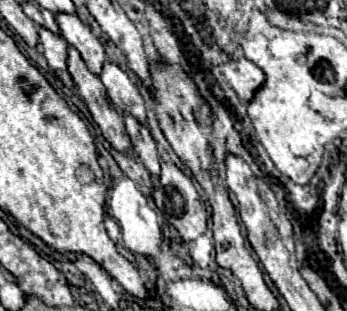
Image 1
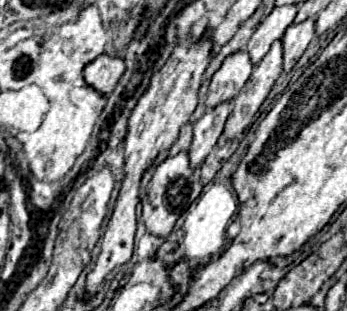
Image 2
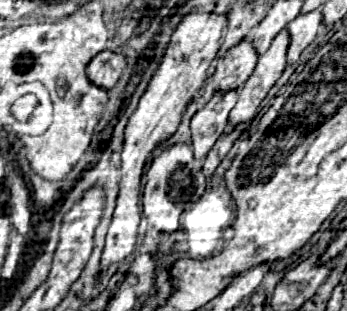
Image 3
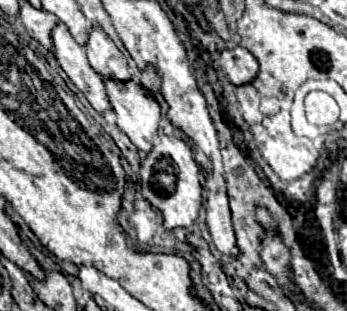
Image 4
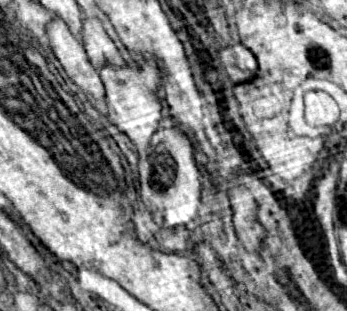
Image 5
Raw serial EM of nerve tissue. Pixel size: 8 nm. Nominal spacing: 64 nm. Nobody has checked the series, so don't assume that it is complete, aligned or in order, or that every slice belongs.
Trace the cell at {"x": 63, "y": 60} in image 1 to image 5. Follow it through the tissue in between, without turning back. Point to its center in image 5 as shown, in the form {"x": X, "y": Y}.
{"x": 30, "y": 13}

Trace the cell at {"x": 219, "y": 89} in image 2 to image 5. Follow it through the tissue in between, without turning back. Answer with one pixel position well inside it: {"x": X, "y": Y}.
{"x": 101, "y": 50}

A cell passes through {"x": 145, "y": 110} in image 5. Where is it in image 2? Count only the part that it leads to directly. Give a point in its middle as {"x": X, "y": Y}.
{"x": 206, "y": 131}

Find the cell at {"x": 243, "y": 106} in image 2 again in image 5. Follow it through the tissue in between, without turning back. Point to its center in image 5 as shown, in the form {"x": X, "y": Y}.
{"x": 62, "y": 41}

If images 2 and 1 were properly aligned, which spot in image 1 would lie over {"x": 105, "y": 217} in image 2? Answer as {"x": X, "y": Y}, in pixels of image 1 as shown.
{"x": 241, "y": 217}

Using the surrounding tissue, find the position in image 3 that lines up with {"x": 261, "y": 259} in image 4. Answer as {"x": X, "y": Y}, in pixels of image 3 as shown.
{"x": 85, "y": 259}

